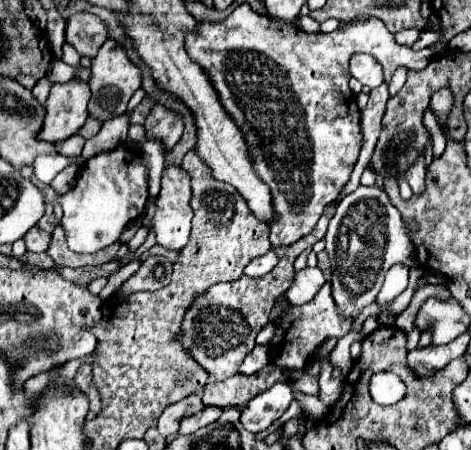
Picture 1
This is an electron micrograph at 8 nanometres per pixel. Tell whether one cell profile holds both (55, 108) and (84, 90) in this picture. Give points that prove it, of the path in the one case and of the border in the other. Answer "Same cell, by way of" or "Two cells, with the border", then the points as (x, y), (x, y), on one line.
Same cell, by way of (70, 103)

